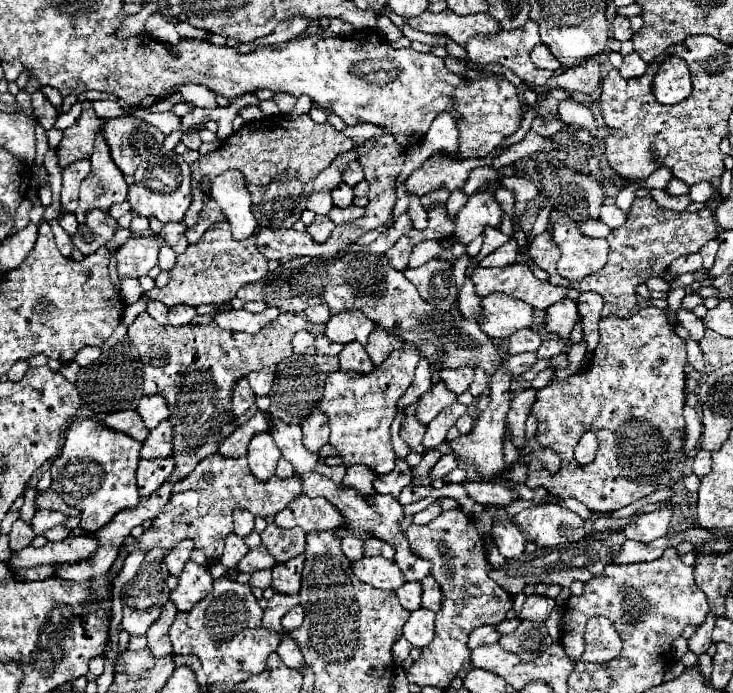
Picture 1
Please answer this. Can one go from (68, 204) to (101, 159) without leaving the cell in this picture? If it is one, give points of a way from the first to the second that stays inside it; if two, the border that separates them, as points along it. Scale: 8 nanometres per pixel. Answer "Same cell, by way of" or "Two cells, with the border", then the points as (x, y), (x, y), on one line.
Two cells, with the border (75, 214), (79, 201), (80, 183), (88, 176), (89, 170), (91, 170), (90, 158)

